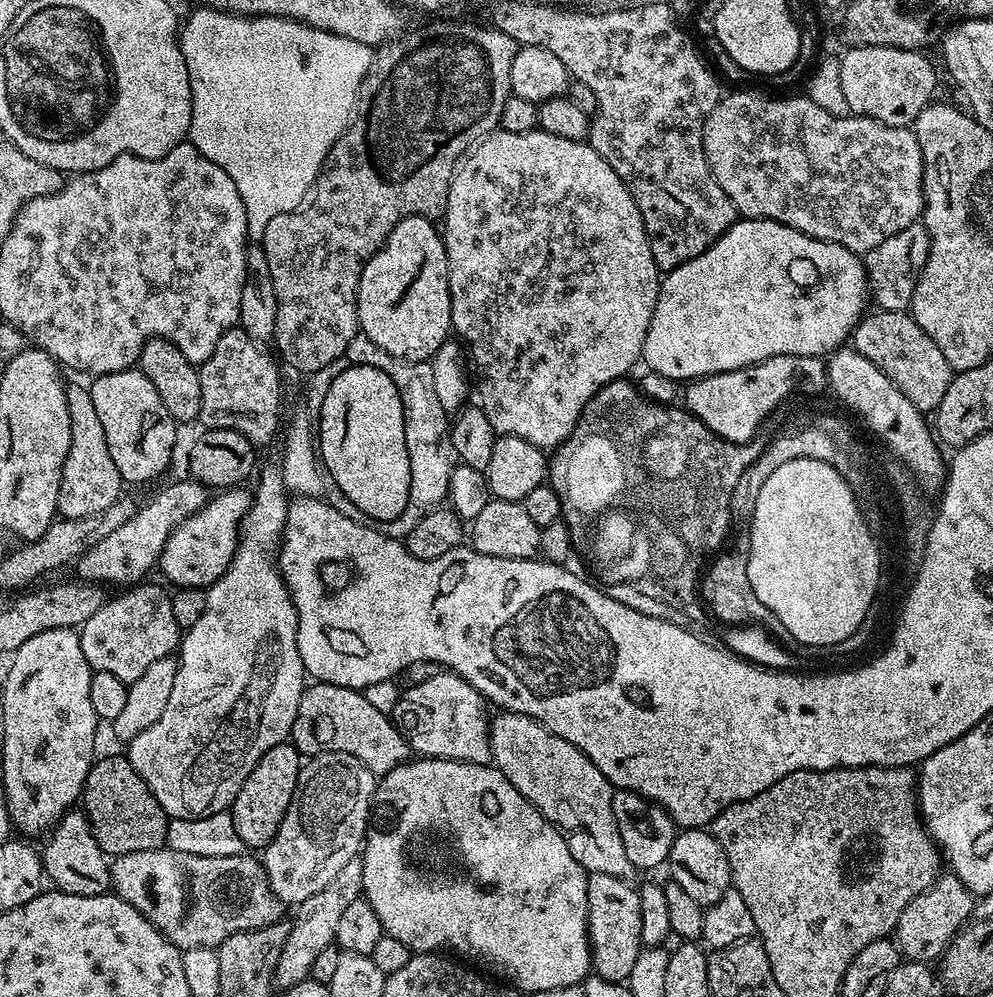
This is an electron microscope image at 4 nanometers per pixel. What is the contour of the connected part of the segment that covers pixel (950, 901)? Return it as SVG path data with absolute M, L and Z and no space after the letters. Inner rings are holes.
M937 876L931 888L918 894L918 898L914 898L898 918L894 939L901 957L905 961L916 960L920 964L939 961L948 949L948 943L973 919L973 916L974 897L971 890L957 876Z

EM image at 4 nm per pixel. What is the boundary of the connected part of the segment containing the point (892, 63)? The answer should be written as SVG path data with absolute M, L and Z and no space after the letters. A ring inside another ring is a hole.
M861 44L847 49L845 56L839 57L842 66L842 90L846 93L849 113L866 118L874 118L886 126L907 128L915 125L918 114L926 105L933 103L936 92L936 68L924 57L923 51L915 48L887 48Z

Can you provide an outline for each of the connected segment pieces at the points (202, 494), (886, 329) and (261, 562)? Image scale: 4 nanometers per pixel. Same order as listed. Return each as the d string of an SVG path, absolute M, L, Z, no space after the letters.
M183 478L177 484L168 484L148 505L141 507L133 514L124 526L109 534L102 542L82 553L74 564L74 569L81 581L99 582L101 585L124 584L135 586L145 579L144 576L151 568L155 569L160 563L166 542L174 528L183 520L194 515L196 511L210 499L209 489L197 484L191 478Z
M872 311L852 331L851 347L862 354L862 358L870 358L870 362L874 362L874 366L878 366L878 370L882 370L882 374L886 374L886 378L890 378L890 382L894 382L894 386L914 402L918 411L935 413L954 375L950 362L946 362L934 338L930 338L930 334L926 334L926 330L922 330L907 311Z
M276 466L275 468L263 468L261 467L258 472L260 481L256 484L252 505L248 508L248 513L242 521L240 541L236 543L236 557L230 562L230 566L224 571L222 578L215 580L206 589L208 597L206 598L206 610L202 610L202 618L198 618L198 622L194 622L194 626L190 626L183 633L174 674L174 690L170 690L166 710L162 710L162 718L158 718L158 722L154 722L154 726L150 726L150 730L142 730L142 734L138 734L138 738L127 741L126 744L126 748L128 748L126 755L134 766L134 770L138 770L138 774L142 774L142 782L146 782L146 786L150 786L150 790L154 794L154 798L158 798L162 810L174 820L197 820L203 816L231 809L232 799L238 794L242 782L246 782L250 770L254 770L258 758L262 758L262 754L266 754L266 750L285 743L289 739L298 714L298 702L306 687L304 663L298 654L298 614L284 581L284 575L280 573L278 567L278 553L282 547L284 529L288 527L290 496L284 486L284 475L281 469Z

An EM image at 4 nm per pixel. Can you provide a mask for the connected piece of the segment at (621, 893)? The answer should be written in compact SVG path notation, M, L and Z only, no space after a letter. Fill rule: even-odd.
M591 874L588 877L588 943L592 946L592 967L595 975L604 980L627 981L634 962L642 951L640 939L644 936L644 908L633 885L622 878L610 878L610 874Z

